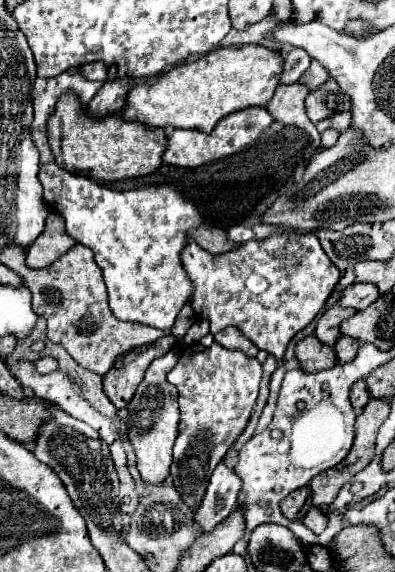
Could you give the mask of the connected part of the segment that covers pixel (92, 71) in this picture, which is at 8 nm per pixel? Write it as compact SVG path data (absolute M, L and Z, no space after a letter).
M101 62L83 64L77 72L81 72L87 80L107 80L107 66Z

